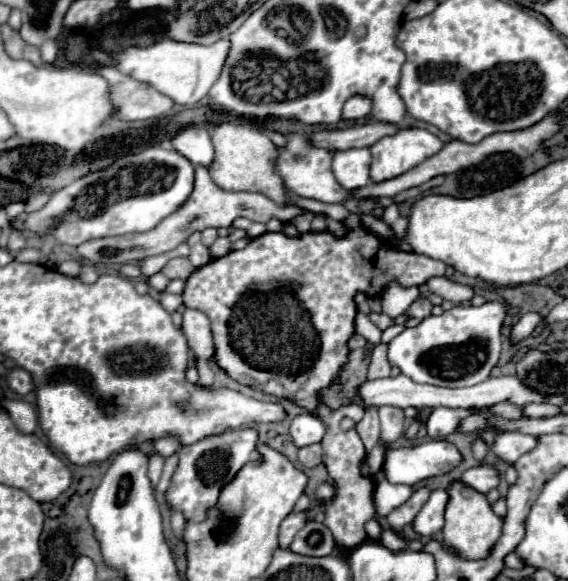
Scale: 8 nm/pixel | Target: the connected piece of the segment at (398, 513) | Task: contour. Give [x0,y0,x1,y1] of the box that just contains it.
[387,489,429,533]

